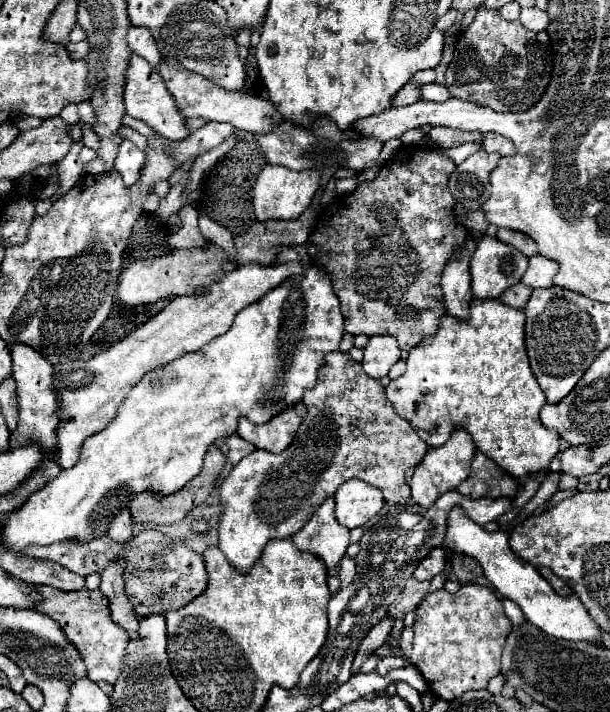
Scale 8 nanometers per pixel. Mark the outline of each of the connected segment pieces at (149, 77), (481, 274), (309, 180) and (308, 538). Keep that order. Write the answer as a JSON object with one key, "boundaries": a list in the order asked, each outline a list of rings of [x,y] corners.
{"boundaries":[[[[131,54],[125,76],[127,76],[127,80],[125,80],[125,108],[127,108],[129,116],[133,116],[137,120],[143,120],[157,134],[161,134],[165,138],[171,138],[171,140],[181,140],[189,134],[185,130],[185,118],[179,114],[179,110],[175,106],[175,100],[171,98],[171,94],[167,92],[167,88],[163,84],[163,78],[153,72],[153,68],[147,60],[143,60],[137,54]]],[[[483,236],[471,258],[471,290],[475,298],[499,298],[527,270],[527,256],[497,238]]],[[[267,164],[253,188],[253,210],[257,220],[297,220],[311,204],[311,198],[319,188],[319,178],[321,172],[315,172],[315,168],[295,172],[277,164]]],[[[329,496],[317,508],[317,512],[305,524],[305,528],[301,528],[299,534],[293,536],[293,542],[297,550],[319,556],[329,570],[339,566],[339,560],[343,558],[349,546],[349,530],[347,526],[341,526],[335,518],[333,496]]]]}

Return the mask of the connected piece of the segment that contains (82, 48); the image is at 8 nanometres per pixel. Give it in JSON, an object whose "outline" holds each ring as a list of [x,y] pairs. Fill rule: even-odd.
{"outline":[[[83,40],[83,42],[69,42],[65,48],[67,48],[69,56],[71,56],[71,58],[75,58],[75,60],[85,58],[85,56],[87,56],[87,52],[89,52],[89,44],[87,44],[85,40]]]}

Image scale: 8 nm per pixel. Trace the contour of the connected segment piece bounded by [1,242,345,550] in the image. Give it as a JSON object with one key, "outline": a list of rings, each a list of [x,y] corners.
{"outline":[[[309,242],[299,248],[279,248],[273,260],[273,266],[299,262],[303,266],[303,276],[299,280],[287,278],[285,284],[269,290],[257,304],[243,308],[235,316],[227,334],[217,336],[199,352],[191,352],[171,364],[165,364],[165,368],[149,372],[119,406],[117,418],[105,430],[83,442],[79,462],[73,468],[63,470],[53,482],[31,494],[19,510],[1,520],[5,546],[23,550],[31,544],[45,546],[65,538],[79,542],[99,538],[107,534],[111,518],[127,506],[131,494],[139,494],[143,490],[171,494],[195,478],[201,472],[207,448],[217,438],[233,434],[237,430],[239,416],[247,416],[251,422],[261,424],[277,416],[285,406],[299,402],[303,398],[303,390],[315,386],[317,368],[323,364],[323,356],[339,350],[339,342],[345,332],[339,298],[331,288],[331,280],[327,280],[327,272],[313,270],[311,260],[307,258],[307,248]]]}

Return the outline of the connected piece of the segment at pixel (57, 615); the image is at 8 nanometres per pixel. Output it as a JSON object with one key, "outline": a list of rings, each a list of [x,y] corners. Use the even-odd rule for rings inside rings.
{"outline":[[[37,586],[43,600],[37,604],[37,612],[43,612],[51,616],[55,622],[61,624],[67,638],[79,648],[85,664],[87,674],[93,682],[105,680],[109,684],[115,684],[115,680],[123,674],[123,656],[127,656],[127,644],[131,642],[129,632],[123,630],[119,624],[111,620],[109,602],[101,590],[75,590],[75,592],[63,592],[51,586]]]}

